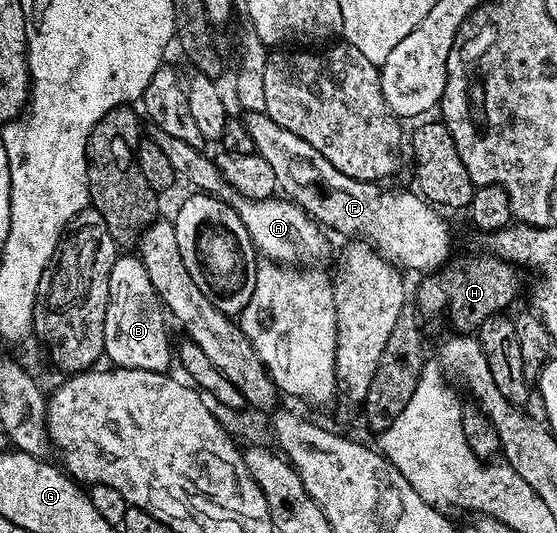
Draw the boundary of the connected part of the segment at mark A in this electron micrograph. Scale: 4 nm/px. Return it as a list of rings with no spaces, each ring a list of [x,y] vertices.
[[[151,125],[148,134],[149,141],[155,142],[164,152],[172,164],[175,175],[182,178],[188,185],[194,186],[195,191],[211,194],[221,202],[227,202],[230,207],[240,216],[244,228],[250,237],[250,245],[262,258],[271,258],[273,262],[283,264],[294,264],[298,262],[310,262],[322,250],[322,234],[317,222],[305,214],[295,202],[287,200],[282,196],[265,198],[264,200],[252,200],[246,198],[240,192],[236,192],[224,180],[222,171],[218,169],[217,161],[213,157],[209,158],[203,151],[192,144],[184,144],[184,140],[176,140],[176,136],[168,136],[164,128]]]

